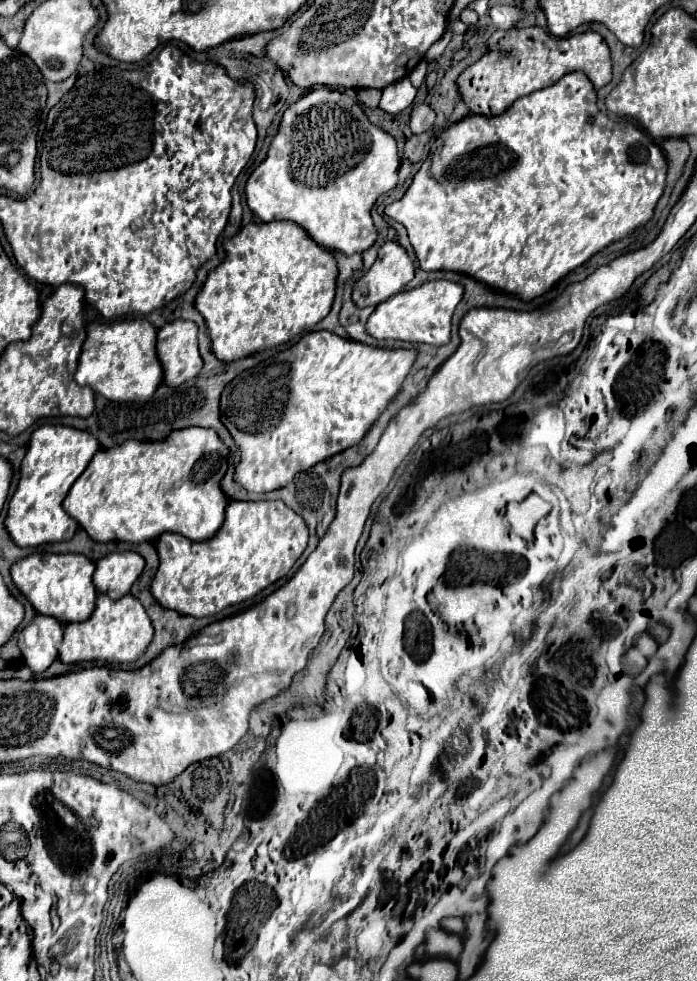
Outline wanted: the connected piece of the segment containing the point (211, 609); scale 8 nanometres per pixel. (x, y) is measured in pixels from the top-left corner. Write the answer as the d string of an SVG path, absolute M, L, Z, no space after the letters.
M230 501L226 507L226 521L212 539L190 541L178 533L164 533L158 537L156 549L160 555L160 567L152 581L152 595L160 605L176 613L192 617L214 615L238 601L246 601L258 595L270 583L284 577L296 559L304 553L306 545L308 527L304 525L304 519L288 509L282 501Z

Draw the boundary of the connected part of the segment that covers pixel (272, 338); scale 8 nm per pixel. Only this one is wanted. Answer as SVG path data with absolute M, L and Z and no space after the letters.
M288 221L250 223L226 241L226 259L208 275L196 297L196 309L202 313L212 339L212 351L220 361L238 361L262 349L290 341L302 331L312 331L320 323L334 301L338 267L334 253L316 245L308 233Z

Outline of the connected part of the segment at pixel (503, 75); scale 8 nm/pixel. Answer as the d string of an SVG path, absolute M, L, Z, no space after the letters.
M536 25L512 27L490 37L488 53L458 77L458 89L462 101L470 107L472 113L498 115L520 97L550 87L560 77L572 71L582 71L584 75L588 75L596 89L602 89L612 81L610 49L600 33L586 31L566 39L558 39L550 37L544 29Z

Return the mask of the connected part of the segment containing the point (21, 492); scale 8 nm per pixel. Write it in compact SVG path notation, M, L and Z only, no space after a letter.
M42 425L32 433L28 453L22 461L20 483L10 499L6 517L6 529L18 547L68 541L74 537L78 523L62 509L62 501L98 449L100 443L92 433L66 425Z

